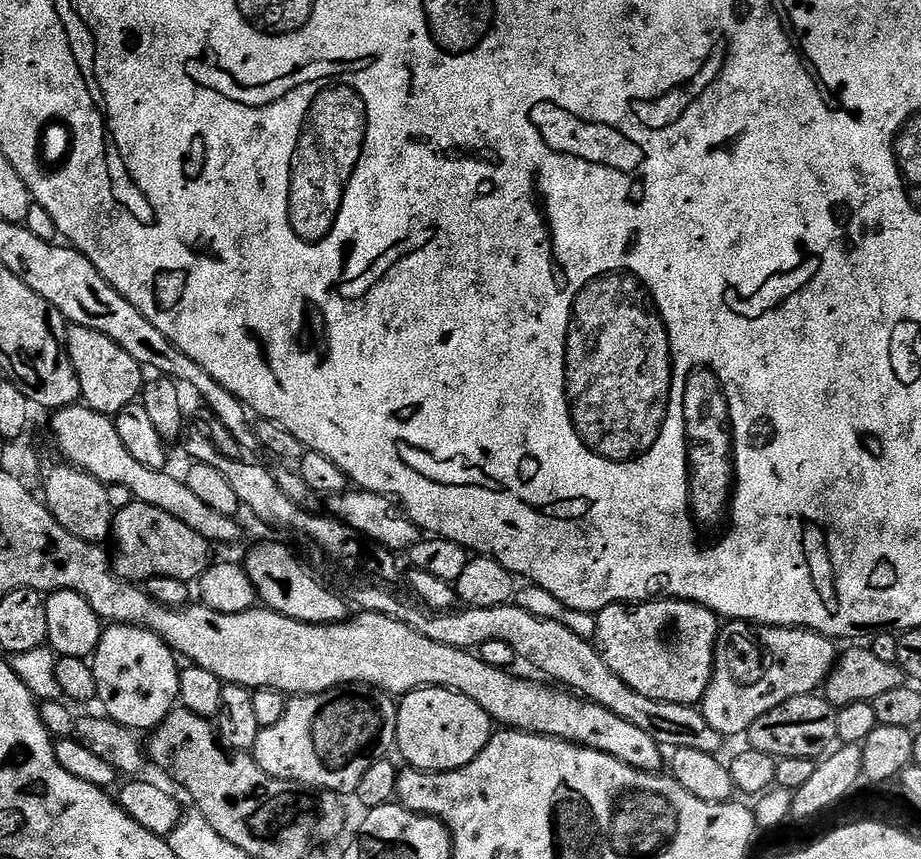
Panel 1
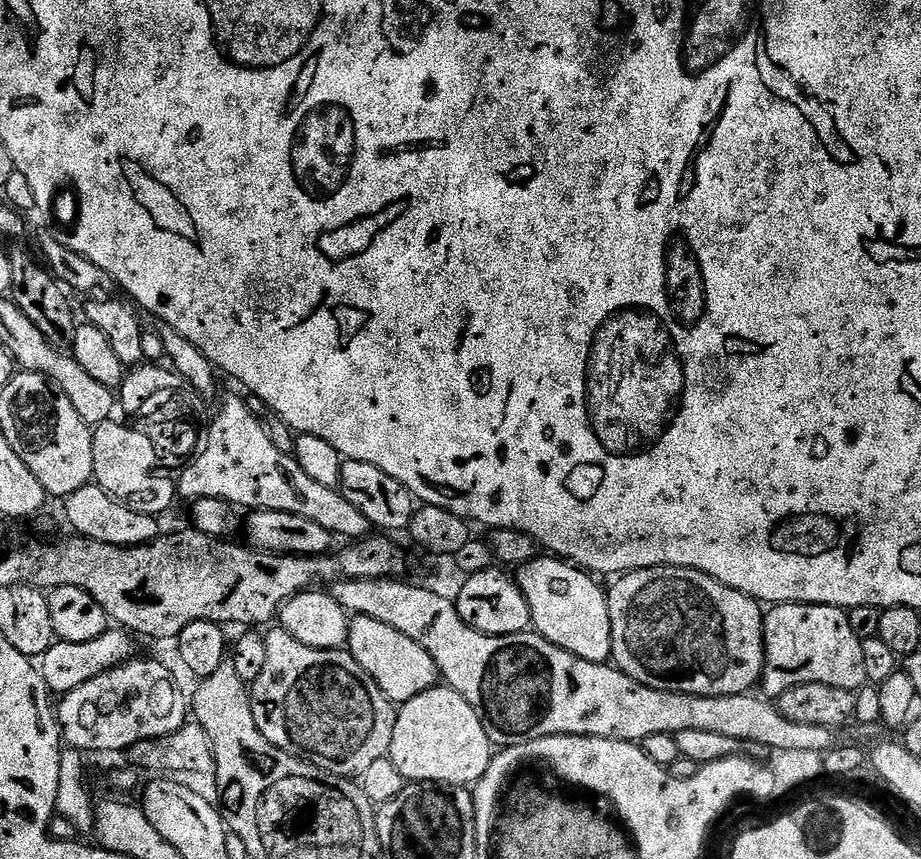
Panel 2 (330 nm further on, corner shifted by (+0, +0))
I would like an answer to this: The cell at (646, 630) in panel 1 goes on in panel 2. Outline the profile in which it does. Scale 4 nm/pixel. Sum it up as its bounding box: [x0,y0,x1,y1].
[607,568,765,696]

